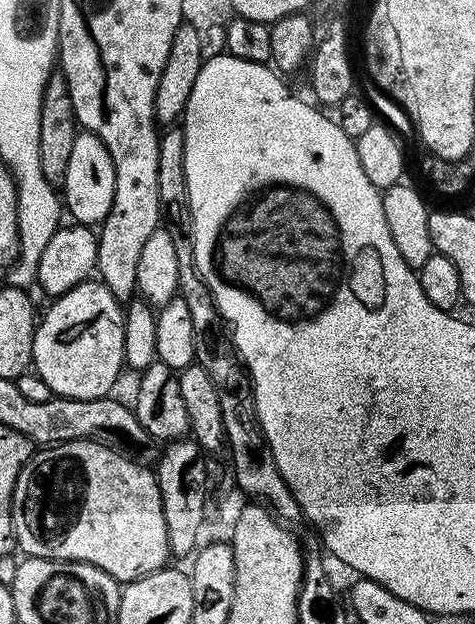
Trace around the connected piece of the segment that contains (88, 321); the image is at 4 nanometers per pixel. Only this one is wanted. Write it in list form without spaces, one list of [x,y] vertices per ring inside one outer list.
[[[86,280],[71,291],[56,297],[47,311],[42,311],[41,321],[35,328],[33,340],[33,370],[45,384],[49,384],[52,395],[60,398],[93,400],[105,398],[112,393],[119,369],[124,369],[123,361],[123,311],[124,307],[109,292],[101,280]]]

